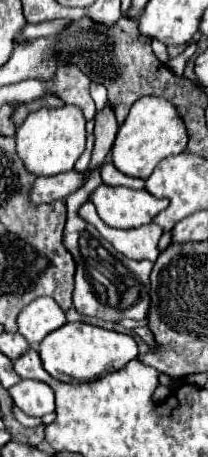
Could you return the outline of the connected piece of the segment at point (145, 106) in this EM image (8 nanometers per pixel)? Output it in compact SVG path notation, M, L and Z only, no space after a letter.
M155 96L139 98L131 106L129 116L125 118L125 122L117 132L111 150L111 160L119 172L145 180L163 158L171 154L181 154L185 150L185 144L187 144L185 126L181 124L181 118L177 116L177 112L171 108L169 102Z

